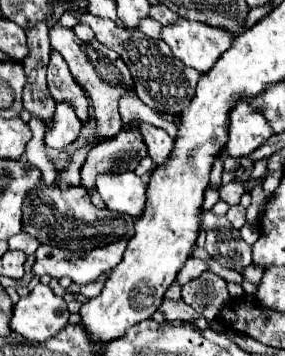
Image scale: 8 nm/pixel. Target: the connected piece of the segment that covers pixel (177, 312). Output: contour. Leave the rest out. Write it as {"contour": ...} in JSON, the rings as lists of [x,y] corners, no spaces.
{"contour":[[[165,300],[159,310],[165,314],[165,318],[167,318],[169,322],[189,322],[189,324],[199,326],[201,330],[209,328],[207,320],[205,320],[201,314],[197,314],[195,310],[191,310],[191,306],[187,306],[183,300],[179,300],[179,302],[169,302],[169,300]]]}

